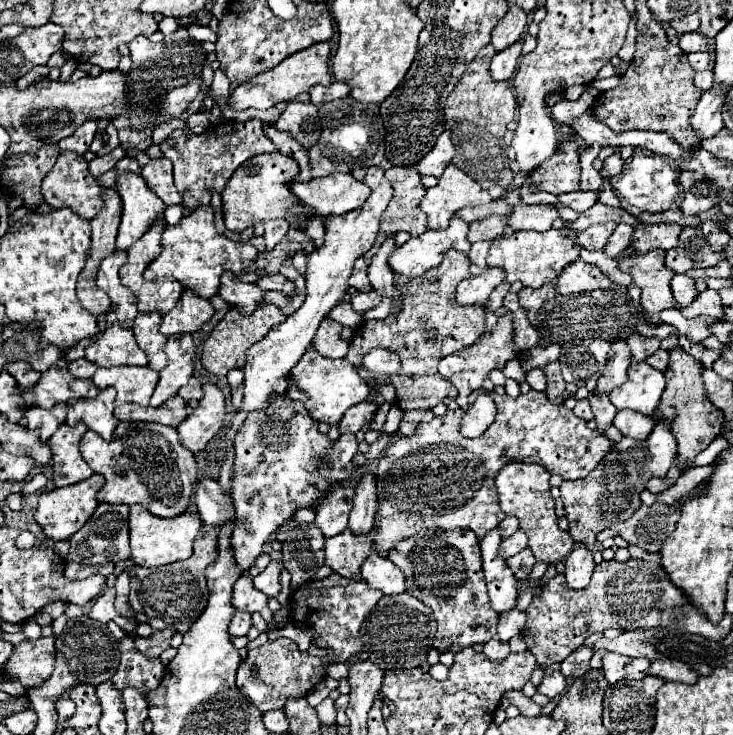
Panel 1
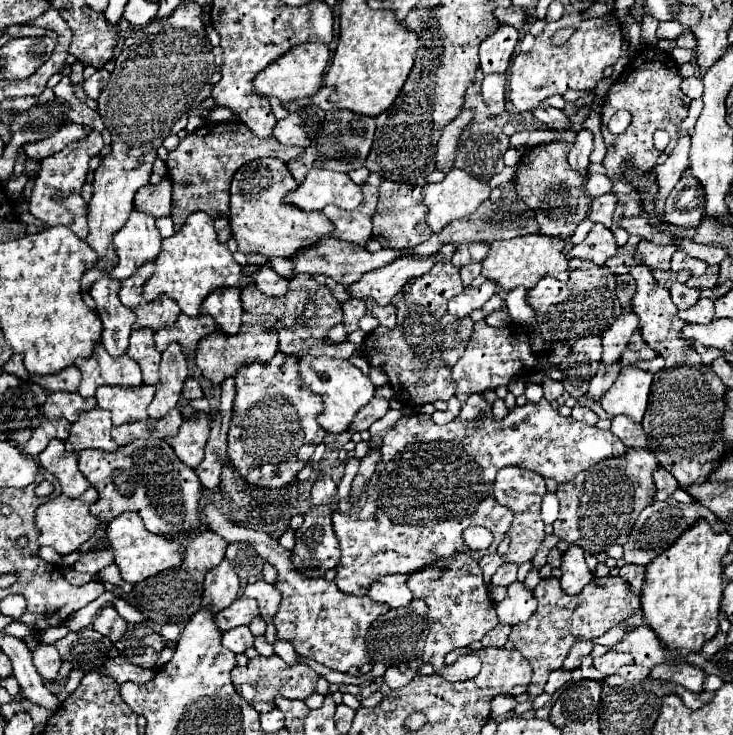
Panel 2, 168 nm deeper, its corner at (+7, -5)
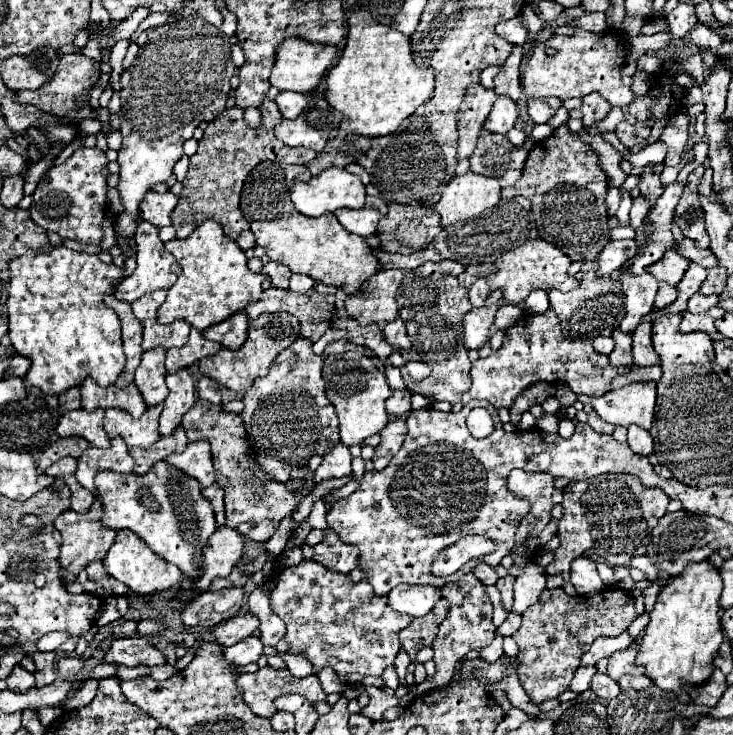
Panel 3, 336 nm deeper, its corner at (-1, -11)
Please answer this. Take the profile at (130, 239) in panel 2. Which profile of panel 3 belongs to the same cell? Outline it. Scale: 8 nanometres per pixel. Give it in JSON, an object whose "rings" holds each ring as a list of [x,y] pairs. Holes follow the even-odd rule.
{"rings":[[[143,220],[143,222],[137,226],[135,240],[137,240],[137,268],[135,268],[135,272],[133,272],[131,276],[127,276],[127,278],[121,282],[121,286],[119,286],[117,292],[115,292],[115,298],[117,298],[117,300],[129,302],[129,304],[135,302],[135,300],[139,300],[139,298],[145,296],[145,294],[155,292],[155,290],[167,290],[167,288],[171,288],[171,286],[177,282],[177,272],[173,270],[175,260],[173,260],[173,256],[169,256],[169,254],[165,252],[163,242],[161,242],[159,236],[157,236],[157,228],[155,228],[153,224],[149,224],[149,222]]]}

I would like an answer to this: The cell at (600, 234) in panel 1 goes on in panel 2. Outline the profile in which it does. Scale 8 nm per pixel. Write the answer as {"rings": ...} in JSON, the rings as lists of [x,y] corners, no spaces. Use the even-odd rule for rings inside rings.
{"rings":[[[595,224],[591,228],[591,232],[585,236],[585,240],[581,244],[573,246],[569,256],[571,258],[577,256],[581,260],[591,260],[595,264],[603,264],[615,252],[617,252],[617,242],[615,242],[611,230],[605,228],[603,224]]]}

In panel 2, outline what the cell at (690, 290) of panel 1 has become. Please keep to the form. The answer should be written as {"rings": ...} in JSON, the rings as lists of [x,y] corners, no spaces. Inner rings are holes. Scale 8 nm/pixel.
{"rings":[[[675,282],[671,286],[671,300],[679,310],[691,308],[697,300],[699,300],[699,290],[697,288],[689,288],[687,284],[679,284]]]}

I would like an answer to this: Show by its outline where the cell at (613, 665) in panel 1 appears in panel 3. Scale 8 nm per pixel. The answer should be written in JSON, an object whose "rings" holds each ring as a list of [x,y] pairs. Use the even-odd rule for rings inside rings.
{"rings":[[[627,648],[627,650],[621,650],[613,656],[609,656],[609,666],[607,666],[607,674],[613,678],[613,680],[619,680],[623,674],[641,674],[641,668],[637,668],[633,664],[637,656],[637,650],[633,648]]]}

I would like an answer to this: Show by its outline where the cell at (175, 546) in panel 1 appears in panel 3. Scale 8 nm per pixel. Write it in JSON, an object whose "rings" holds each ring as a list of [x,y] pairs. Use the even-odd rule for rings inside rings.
{"rings":[[[129,530],[117,532],[115,544],[109,548],[109,552],[103,560],[103,566],[115,580],[123,582],[137,596],[147,596],[147,594],[167,590],[167,588],[175,586],[177,582],[181,582],[181,576],[183,576],[177,566],[161,560],[161,556],[151,552],[149,546],[141,538],[137,538],[135,532],[129,532]]]}

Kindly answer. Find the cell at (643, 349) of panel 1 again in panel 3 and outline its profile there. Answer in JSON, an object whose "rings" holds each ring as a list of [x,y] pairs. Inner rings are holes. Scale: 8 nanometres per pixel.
{"rings":[[[643,322],[633,332],[633,362],[635,366],[655,366],[659,356],[651,346],[651,322]]]}

